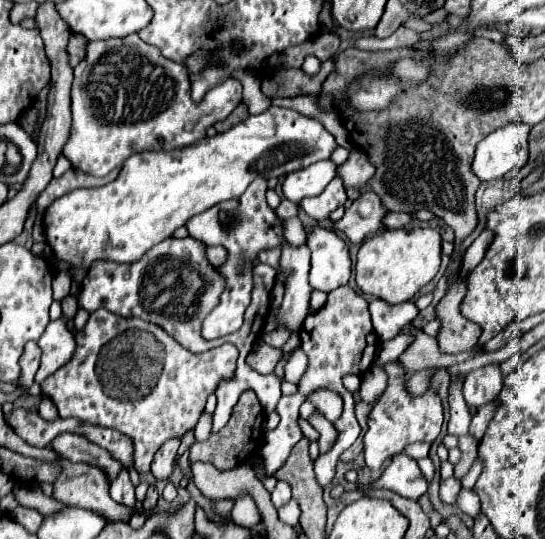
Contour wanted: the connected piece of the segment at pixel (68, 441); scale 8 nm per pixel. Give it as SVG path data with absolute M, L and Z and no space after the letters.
M58 435L52 441L52 449L72 463L92 463L100 467L106 473L110 483L124 469L124 465L116 461L108 451L104 451L102 447L96 447L94 443L86 441L80 435Z

